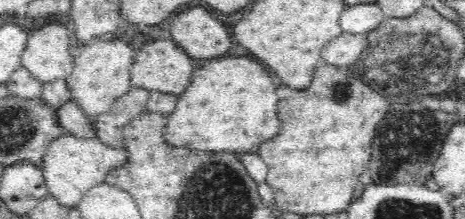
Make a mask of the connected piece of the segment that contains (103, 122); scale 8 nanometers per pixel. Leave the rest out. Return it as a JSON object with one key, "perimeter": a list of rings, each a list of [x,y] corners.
{"perimeter":[[[132,88],[121,96],[109,112],[93,122],[96,138],[113,149],[121,149],[125,125],[146,111],[148,97],[149,91],[142,88]]]}

